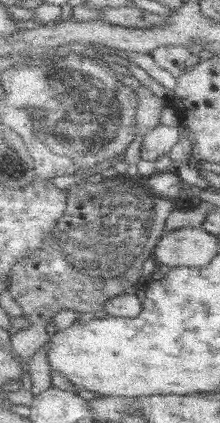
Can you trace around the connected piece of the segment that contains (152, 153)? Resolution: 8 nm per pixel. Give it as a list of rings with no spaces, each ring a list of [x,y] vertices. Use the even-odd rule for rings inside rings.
[[[158,124],[158,127],[151,129],[141,142],[141,159],[154,162],[162,155],[170,154],[172,148],[179,142],[179,126]]]

